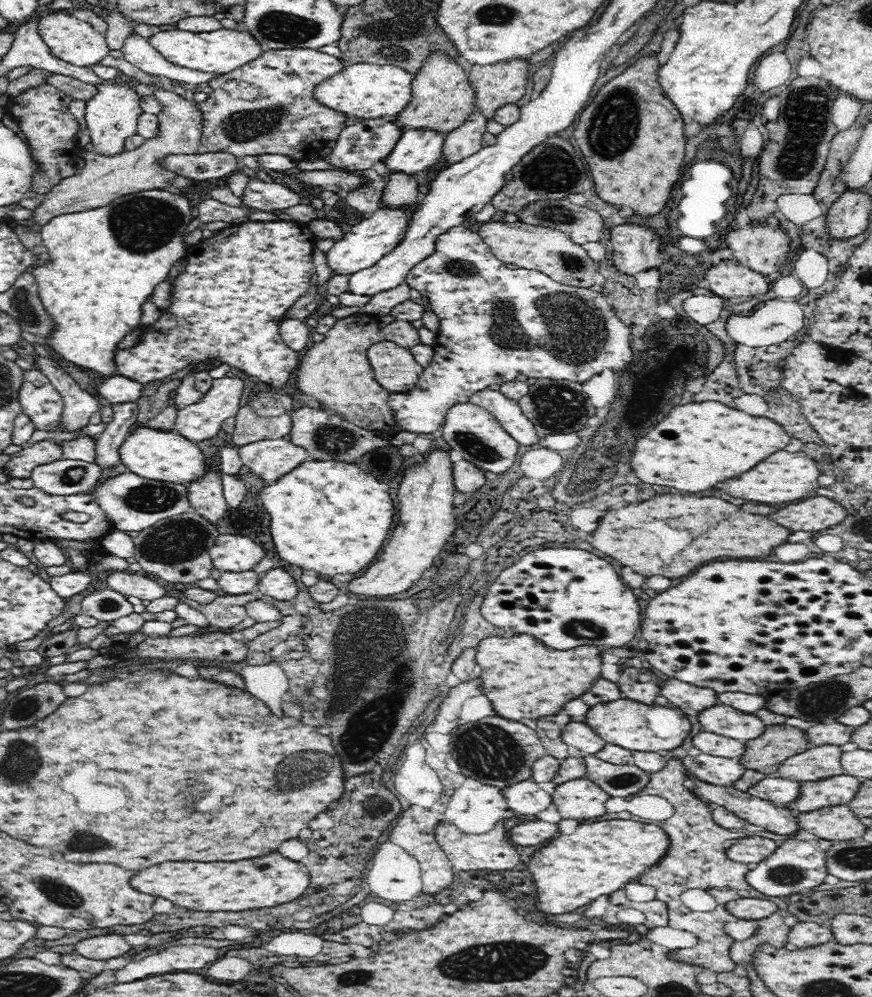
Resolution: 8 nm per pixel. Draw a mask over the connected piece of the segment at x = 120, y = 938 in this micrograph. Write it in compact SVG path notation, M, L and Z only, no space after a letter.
M119 934L94 936L94 938L83 939L74 945L78 954L94 960L110 960L110 958L124 956L132 947L124 939L124 935Z

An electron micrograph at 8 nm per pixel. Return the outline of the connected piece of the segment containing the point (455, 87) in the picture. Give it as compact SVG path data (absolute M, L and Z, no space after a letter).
M432 52L420 70L414 73L411 86L411 101L400 114L396 123L403 129L437 130L447 135L462 126L475 108L475 87L470 76L459 63L441 52Z

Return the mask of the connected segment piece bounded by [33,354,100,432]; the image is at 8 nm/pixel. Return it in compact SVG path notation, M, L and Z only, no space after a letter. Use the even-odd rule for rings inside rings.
M37 354L34 366L37 366L48 378L49 381L55 386L55 389L61 394L64 408L60 417L61 428L65 428L64 432L76 432L80 428L84 428L89 423L89 418L94 414L98 414L100 404L96 400L96 396L80 389L80 386L66 371L61 362L46 357L40 357Z

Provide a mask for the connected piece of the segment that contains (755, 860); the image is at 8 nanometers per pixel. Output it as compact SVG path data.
M760 836L743 837L727 849L727 857L749 865L757 865L774 854L780 843Z

